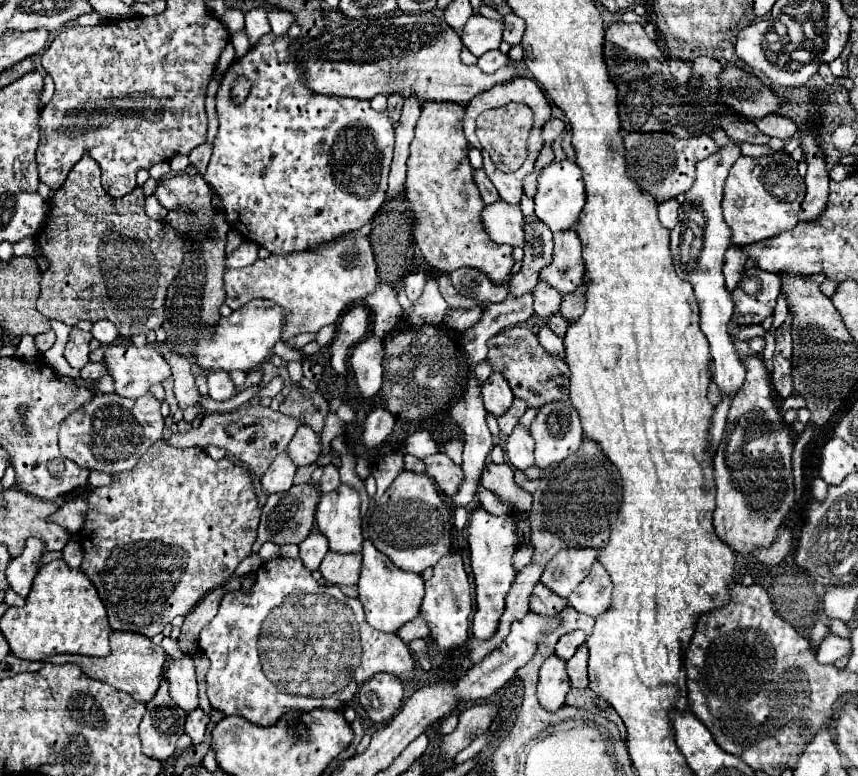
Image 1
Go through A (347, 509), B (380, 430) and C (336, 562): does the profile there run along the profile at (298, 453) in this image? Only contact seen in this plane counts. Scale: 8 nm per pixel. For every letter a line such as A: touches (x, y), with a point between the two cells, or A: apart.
A: apart
B: apart
C: apart

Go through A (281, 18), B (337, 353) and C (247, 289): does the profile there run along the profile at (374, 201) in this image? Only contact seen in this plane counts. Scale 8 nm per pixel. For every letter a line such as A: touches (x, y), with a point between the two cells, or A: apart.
A: touches (277, 34)
B: apart
C: touches (296, 251)

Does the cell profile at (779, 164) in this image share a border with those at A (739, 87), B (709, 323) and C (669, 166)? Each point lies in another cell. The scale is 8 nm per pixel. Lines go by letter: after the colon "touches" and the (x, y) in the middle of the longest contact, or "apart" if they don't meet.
A: apart
B: touches (722, 201)
C: apart

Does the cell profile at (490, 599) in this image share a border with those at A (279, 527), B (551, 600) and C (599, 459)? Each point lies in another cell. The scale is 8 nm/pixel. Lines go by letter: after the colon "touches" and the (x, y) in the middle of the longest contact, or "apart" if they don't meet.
A: apart
B: apart
C: touches (502, 613)

